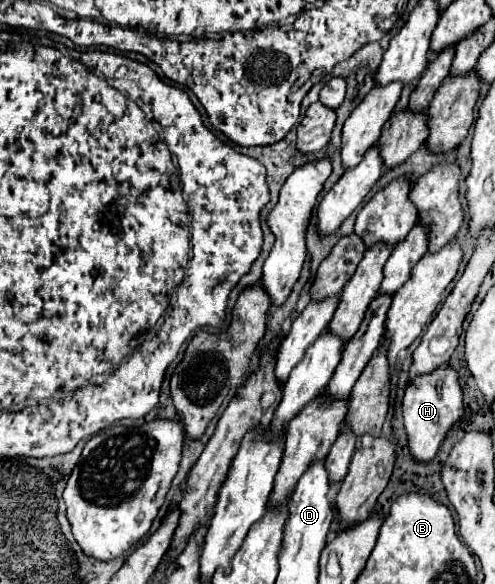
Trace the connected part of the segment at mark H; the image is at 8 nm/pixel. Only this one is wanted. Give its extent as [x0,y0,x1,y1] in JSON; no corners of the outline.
[403,369,463,463]

